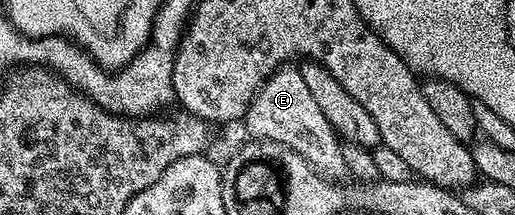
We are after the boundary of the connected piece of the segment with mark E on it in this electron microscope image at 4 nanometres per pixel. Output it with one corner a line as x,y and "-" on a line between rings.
284,65
260,84
244,115
243,125
254,139
277,141
293,149
324,178
337,181
339,177
347,175
342,140
318,108
317,101
310,95
309,87
296,66

